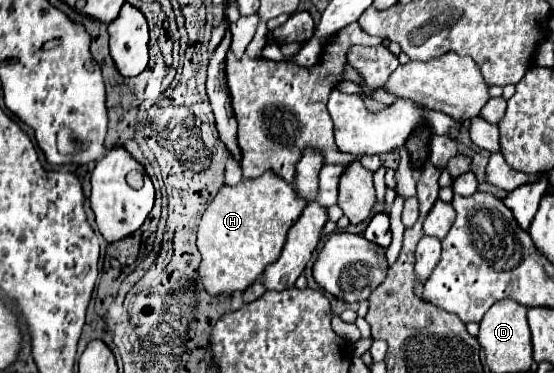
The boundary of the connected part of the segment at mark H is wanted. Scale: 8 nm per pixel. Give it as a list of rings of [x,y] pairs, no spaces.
[[[264,173],[258,181],[242,179],[234,187],[224,185],[198,225],[196,247],[202,255],[198,283],[214,297],[232,295],[236,291],[244,293],[264,269],[280,257],[288,231],[302,209],[304,201],[298,199],[292,185],[276,177],[276,173]]]

